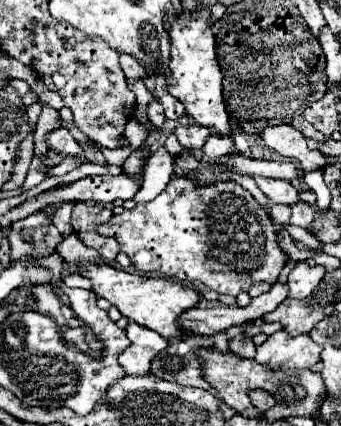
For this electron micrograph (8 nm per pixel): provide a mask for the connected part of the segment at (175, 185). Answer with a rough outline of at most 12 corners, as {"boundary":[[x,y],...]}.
{"boundary":[[173,173],[97,227],[141,273],[237,297],[289,257],[235,181]]}

